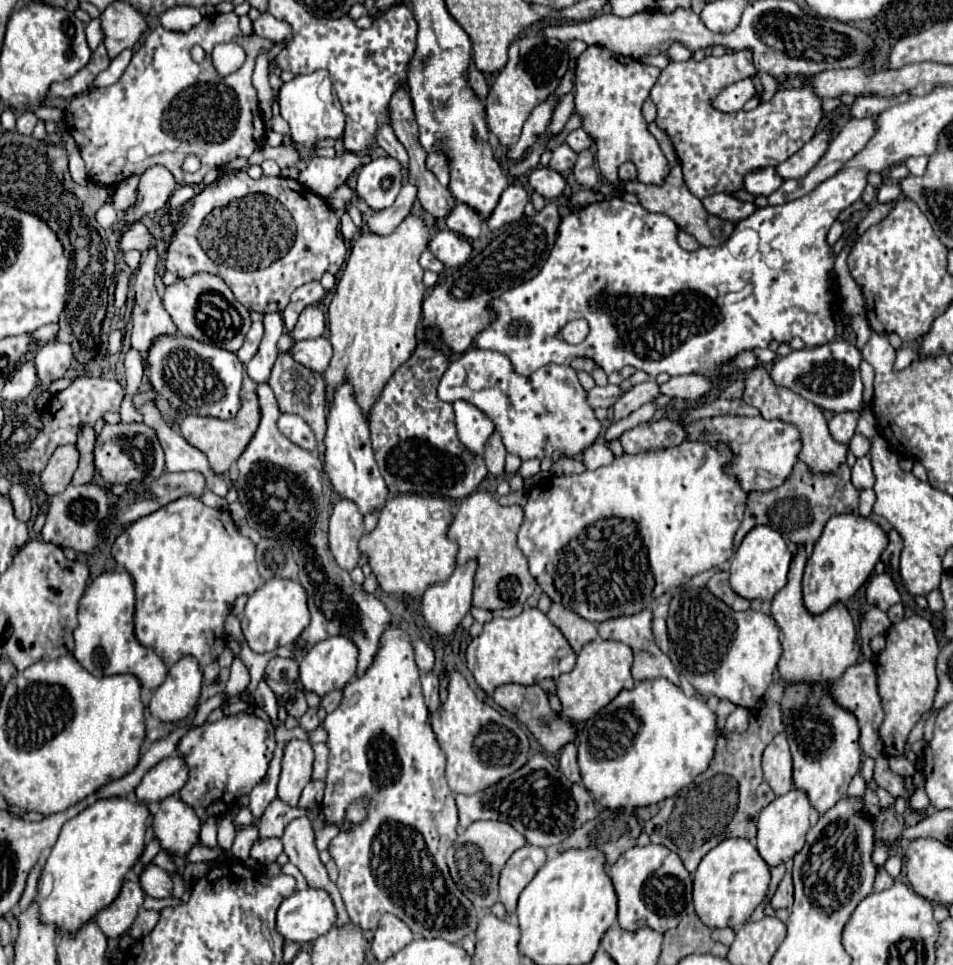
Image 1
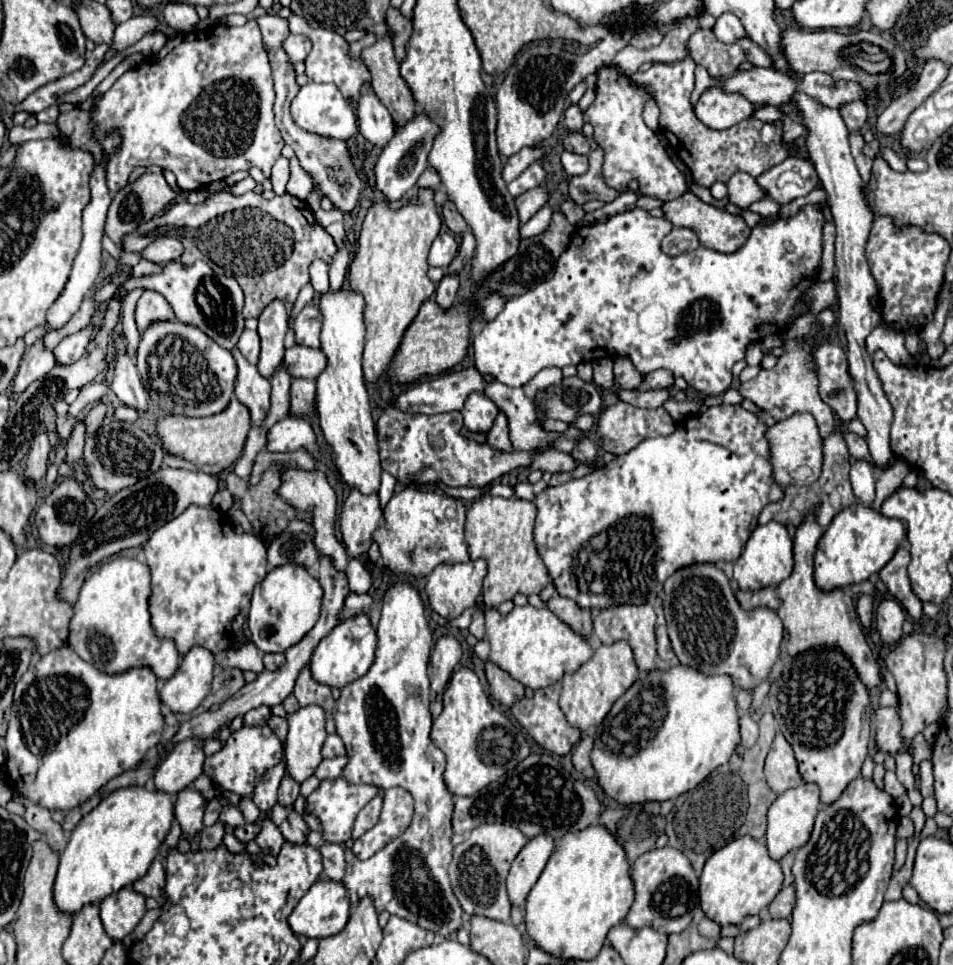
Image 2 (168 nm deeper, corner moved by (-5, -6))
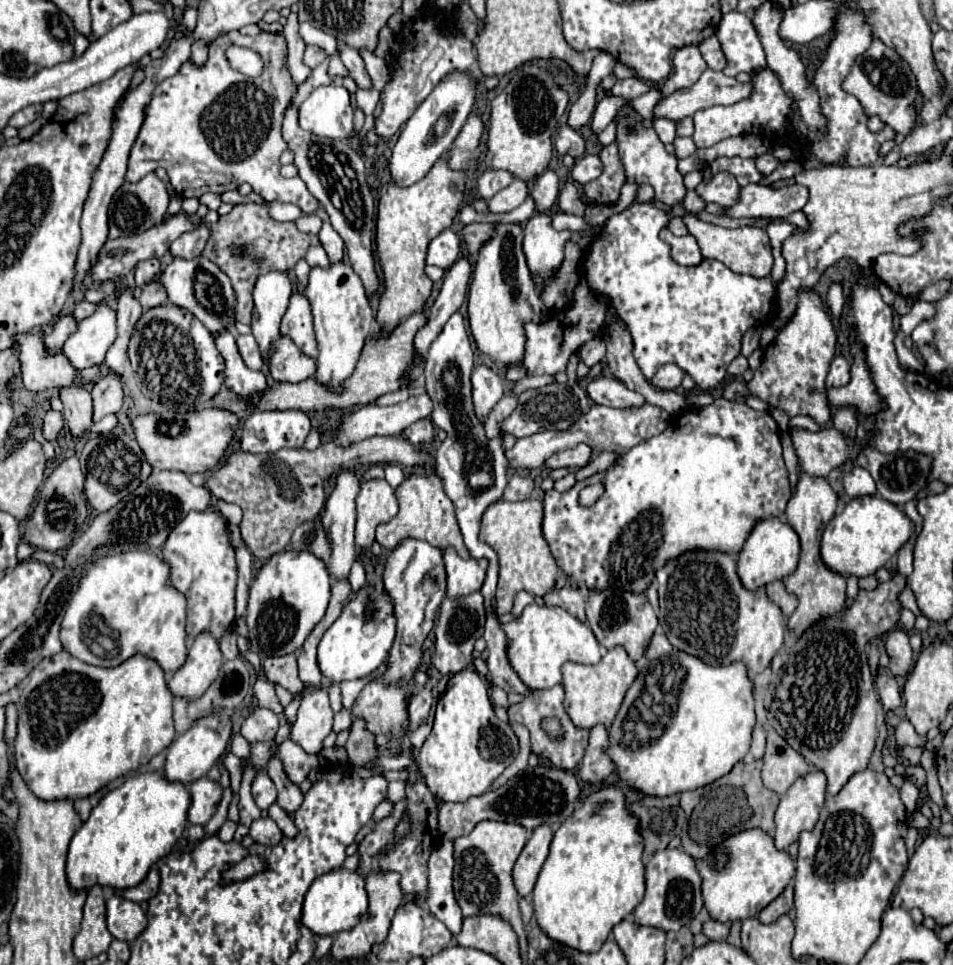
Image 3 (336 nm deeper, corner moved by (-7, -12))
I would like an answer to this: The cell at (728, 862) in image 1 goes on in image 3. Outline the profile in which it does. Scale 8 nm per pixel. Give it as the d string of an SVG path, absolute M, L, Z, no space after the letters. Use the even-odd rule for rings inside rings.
M758 828L730 836L716 846L702 862L702 896L712 920L742 922L758 916L772 900L776 900L794 876L794 862L786 852L776 850L774 838Z

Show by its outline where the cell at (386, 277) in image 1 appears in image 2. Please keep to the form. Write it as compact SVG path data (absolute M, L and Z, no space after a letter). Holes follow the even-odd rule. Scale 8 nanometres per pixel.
M418 188L412 198L420 204L408 202L398 210L390 208L390 200L374 202L364 218L358 238L358 252L350 264L350 288L356 288L366 300L366 348L364 348L364 376L368 382L380 378L380 374L392 362L392 356L404 336L404 328L414 320L422 302L428 300L436 286L426 276L428 248L438 236L442 218L434 202L432 188Z

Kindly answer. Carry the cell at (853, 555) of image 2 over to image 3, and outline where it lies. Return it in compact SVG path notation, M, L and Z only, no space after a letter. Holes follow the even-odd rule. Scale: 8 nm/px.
M878 496L854 498L828 522L822 536L822 562L842 576L874 576L908 542L912 528L912 522L892 502Z

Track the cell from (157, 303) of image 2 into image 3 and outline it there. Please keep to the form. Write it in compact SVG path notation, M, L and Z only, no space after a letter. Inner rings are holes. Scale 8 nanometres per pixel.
M156 276L148 286L144 286L144 290L142 290L140 304L142 304L144 310L150 310L150 308L154 308L154 306L164 306L164 304L168 302L166 290L164 290L160 284L156 284L156 282L158 282L158 276Z

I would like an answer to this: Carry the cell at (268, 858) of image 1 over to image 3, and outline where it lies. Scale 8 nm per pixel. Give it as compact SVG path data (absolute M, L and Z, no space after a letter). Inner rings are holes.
M258 818L256 822L252 822L250 836L254 842L264 844L264 846L276 846L284 838L284 834L276 826L276 822L270 818Z

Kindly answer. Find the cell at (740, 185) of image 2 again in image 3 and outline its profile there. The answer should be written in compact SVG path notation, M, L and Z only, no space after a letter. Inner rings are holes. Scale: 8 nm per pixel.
M720 172L716 176L712 176L712 180L708 184L700 184L696 188L696 192L706 200L706 202L716 202L720 206L734 206L734 202L738 202L738 194L740 194L740 186L736 182L736 178L732 174Z

